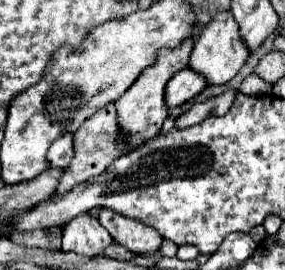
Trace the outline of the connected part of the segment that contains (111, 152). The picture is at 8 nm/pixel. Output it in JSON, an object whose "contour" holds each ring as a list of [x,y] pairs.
{"contour":[[[113,103],[109,107],[105,107],[105,111],[97,111],[91,119],[87,119],[73,135],[73,161],[69,163],[69,167],[65,169],[65,173],[59,179],[57,191],[55,195],[63,195],[65,191],[71,191],[73,187],[77,187],[79,183],[85,183],[87,179],[95,177],[97,173],[105,171],[115,157],[121,157],[125,151],[125,147],[121,147],[121,143],[117,141],[117,123],[115,123],[115,111],[113,111]]]}

